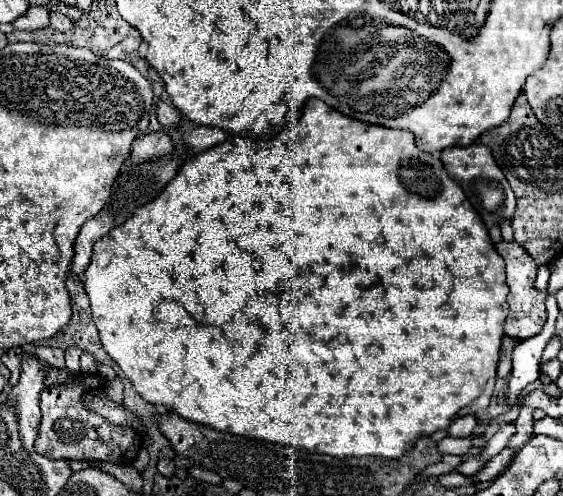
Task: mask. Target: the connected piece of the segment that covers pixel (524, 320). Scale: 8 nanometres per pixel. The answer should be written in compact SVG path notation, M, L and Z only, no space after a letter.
M498 242L496 250L502 254L502 258L506 260L506 274L508 274L508 286L510 286L510 294L508 294L508 318L506 318L506 334L510 338L518 338L518 340L528 340L536 334L540 334L542 326L546 324L546 292L540 292L534 288L534 280L536 280L536 262L532 260L532 256L518 244L518 242Z

